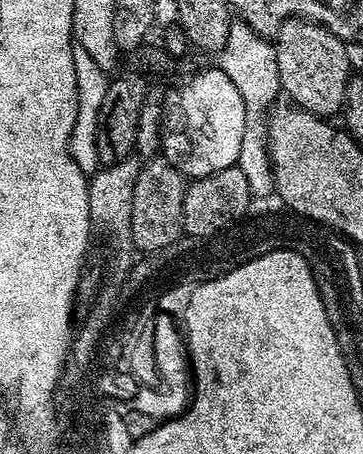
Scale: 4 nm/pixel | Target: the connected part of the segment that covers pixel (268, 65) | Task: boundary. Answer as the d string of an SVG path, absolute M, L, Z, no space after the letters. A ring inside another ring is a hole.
M241 20L231 21L230 31L228 32L228 40L224 44L224 48L219 50L216 55L216 66L217 69L222 70L224 72L224 76L228 76L228 80L232 80L232 84L236 84L236 89L240 91L240 96L244 100L244 112L246 113L246 127L244 128L244 140L240 140L240 156L238 157L238 161L236 165L238 168L244 172L245 179L248 180L248 188L251 189L252 195L255 199L266 198L269 194L273 195L275 193L274 188L274 180L272 176L272 168L266 170L266 157L270 155L267 150L267 136L266 136L266 120L272 109L272 107L279 101L280 91L282 85L280 84L280 64L276 64L276 52L274 51L274 42L269 38L261 38L259 34L256 32L252 32L252 28L248 28L248 24Z

